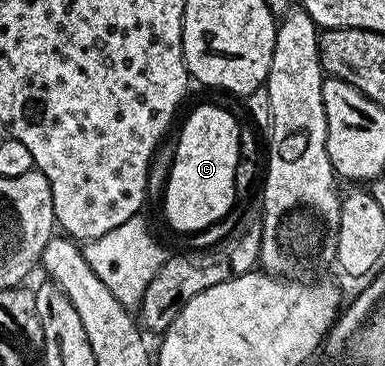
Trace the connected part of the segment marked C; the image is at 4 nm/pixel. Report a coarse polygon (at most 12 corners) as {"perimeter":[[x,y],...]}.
{"perimeter":[[206,103],[178,135],[166,219],[206,231],[236,204],[240,123]]}

